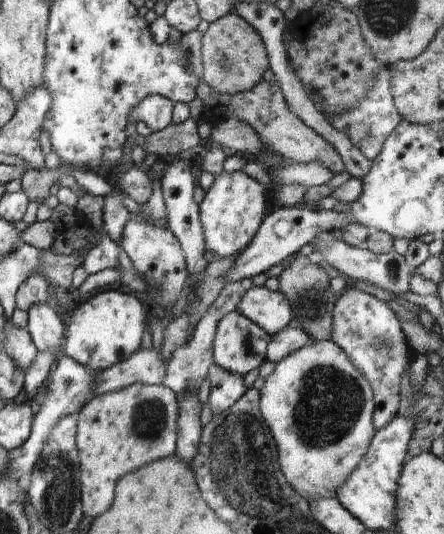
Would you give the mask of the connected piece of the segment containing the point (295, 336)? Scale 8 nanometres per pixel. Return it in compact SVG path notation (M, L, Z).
M288 326L271 337L267 347L267 361L276 364L311 342L311 337L304 330Z

